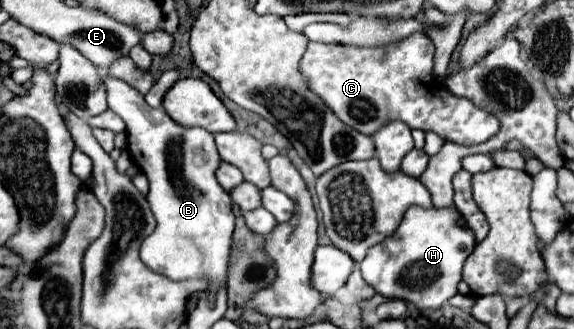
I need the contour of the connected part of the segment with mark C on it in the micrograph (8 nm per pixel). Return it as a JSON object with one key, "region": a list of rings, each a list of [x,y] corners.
{"region":[[[413,33],[405,39],[399,39],[397,43],[387,43],[381,47],[327,45],[311,41],[301,59],[301,73],[307,77],[309,89],[317,93],[343,123],[365,135],[373,135],[383,125],[395,119],[405,121],[411,129],[433,131],[447,143],[477,145],[497,135],[499,119],[495,119],[495,115],[491,115],[483,107],[475,107],[469,99],[451,95],[451,91],[447,91],[445,87],[445,81],[433,75],[433,53],[433,41],[423,33]]]}

